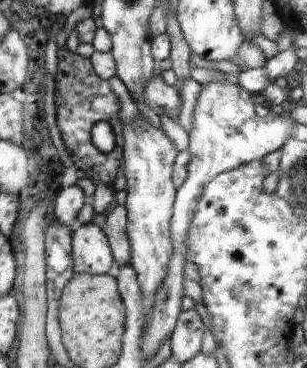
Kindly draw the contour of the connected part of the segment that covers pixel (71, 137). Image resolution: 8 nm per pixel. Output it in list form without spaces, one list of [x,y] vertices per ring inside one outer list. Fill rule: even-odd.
[[[66,46],[57,51],[57,57],[56,91],[54,91],[54,99],[58,97],[56,99],[56,123],[64,145],[66,145],[66,151],[80,175],[88,173],[89,176],[97,173],[99,181],[111,187],[118,175],[118,167],[122,163],[124,154],[122,149],[124,139],[122,139],[122,129],[120,119],[118,119],[120,101],[114,95],[114,91],[110,89],[108,80],[100,79],[96,75],[90,58],[84,59],[79,54],[72,53]],[[100,121],[110,123],[114,137],[116,137],[116,147],[110,153],[102,153],[92,143],[92,127]]]

